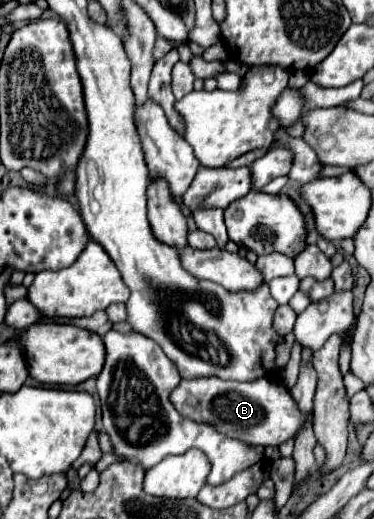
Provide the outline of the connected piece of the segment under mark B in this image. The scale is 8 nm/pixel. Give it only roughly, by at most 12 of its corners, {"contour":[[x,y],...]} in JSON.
{"contour":[[271,377],[181,379],[183,417],[251,445],[281,445],[303,425]]}

